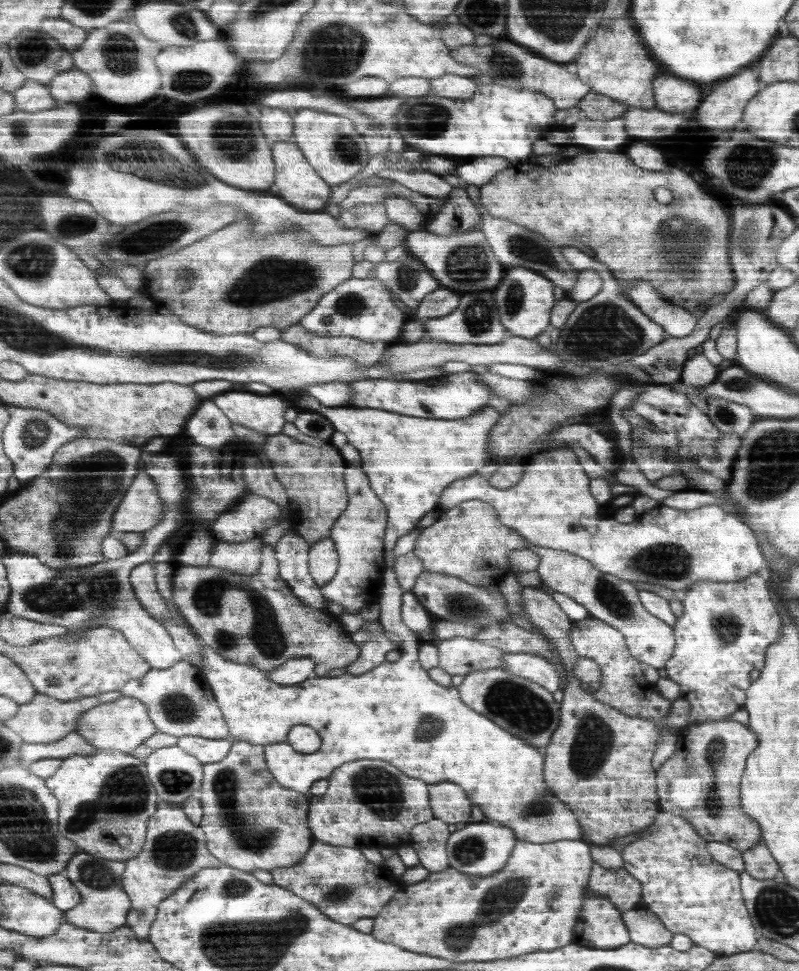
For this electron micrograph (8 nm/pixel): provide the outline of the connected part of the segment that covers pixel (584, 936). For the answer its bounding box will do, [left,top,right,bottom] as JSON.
[573,889,632,949]

